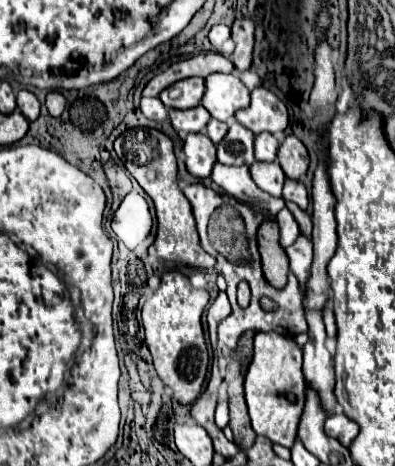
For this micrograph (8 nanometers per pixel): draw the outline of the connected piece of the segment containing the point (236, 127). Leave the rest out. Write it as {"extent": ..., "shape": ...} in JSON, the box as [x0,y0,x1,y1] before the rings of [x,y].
{"extent":[217,122,255,166],"shape":[[[239,122],[229,124],[227,136],[217,146],[217,160],[221,164],[233,164],[251,166],[255,162],[253,156],[253,132],[241,126]]]}

